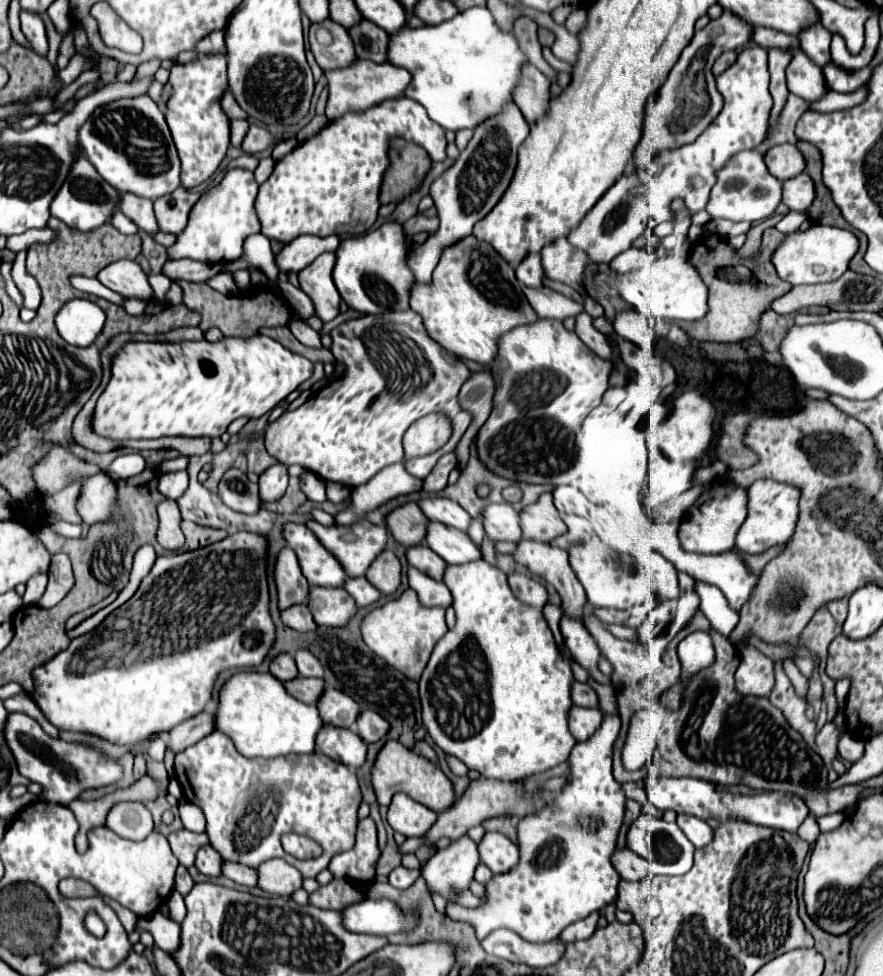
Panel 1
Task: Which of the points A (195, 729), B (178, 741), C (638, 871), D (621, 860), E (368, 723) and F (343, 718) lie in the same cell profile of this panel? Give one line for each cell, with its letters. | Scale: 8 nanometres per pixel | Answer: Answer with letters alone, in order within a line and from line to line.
A B
C D
E
F

